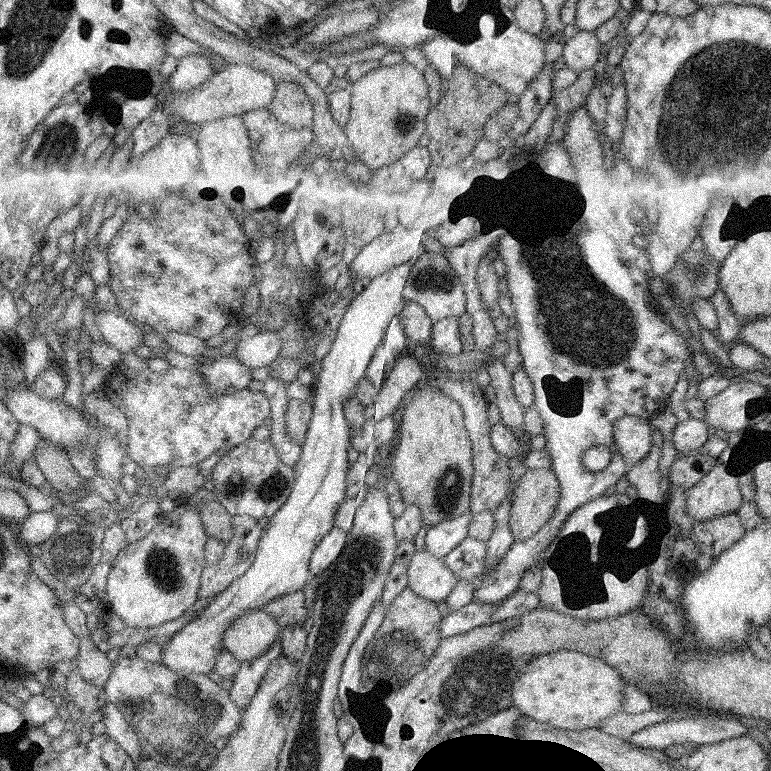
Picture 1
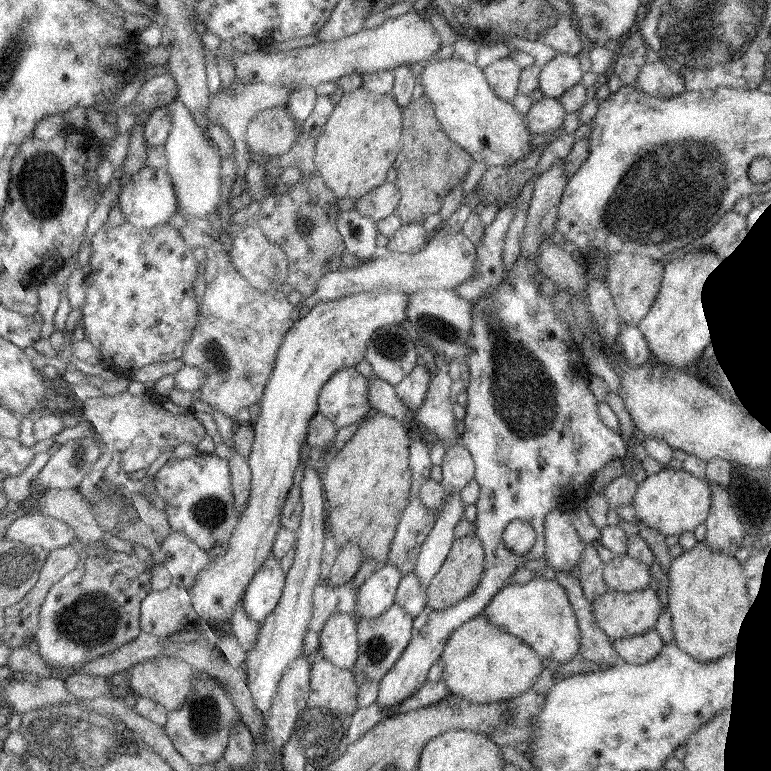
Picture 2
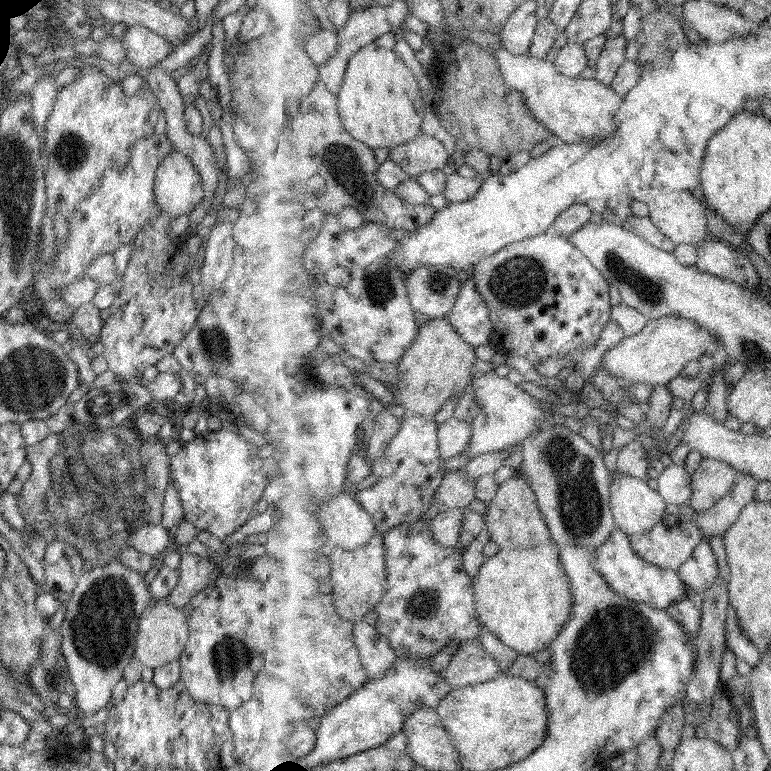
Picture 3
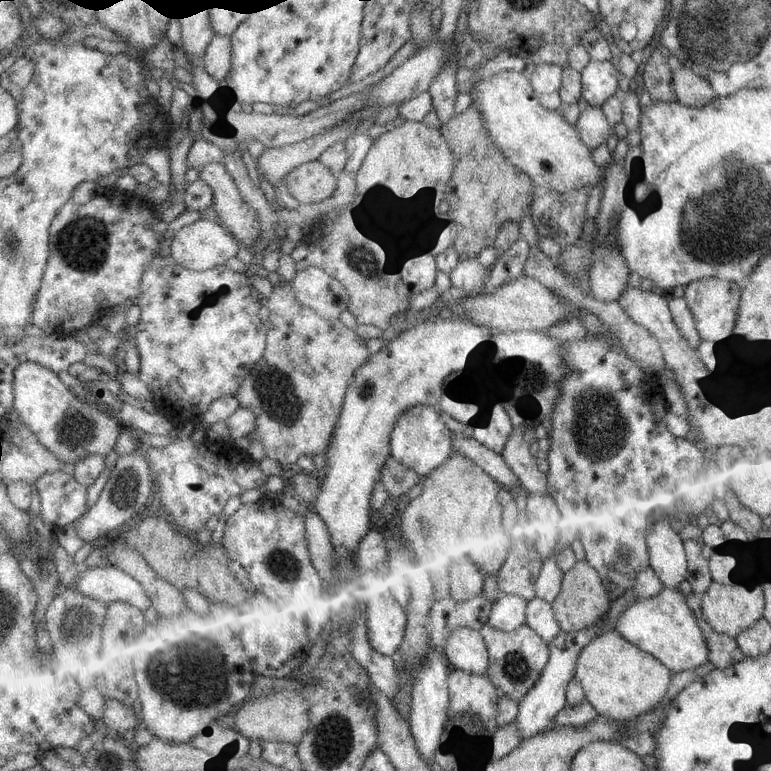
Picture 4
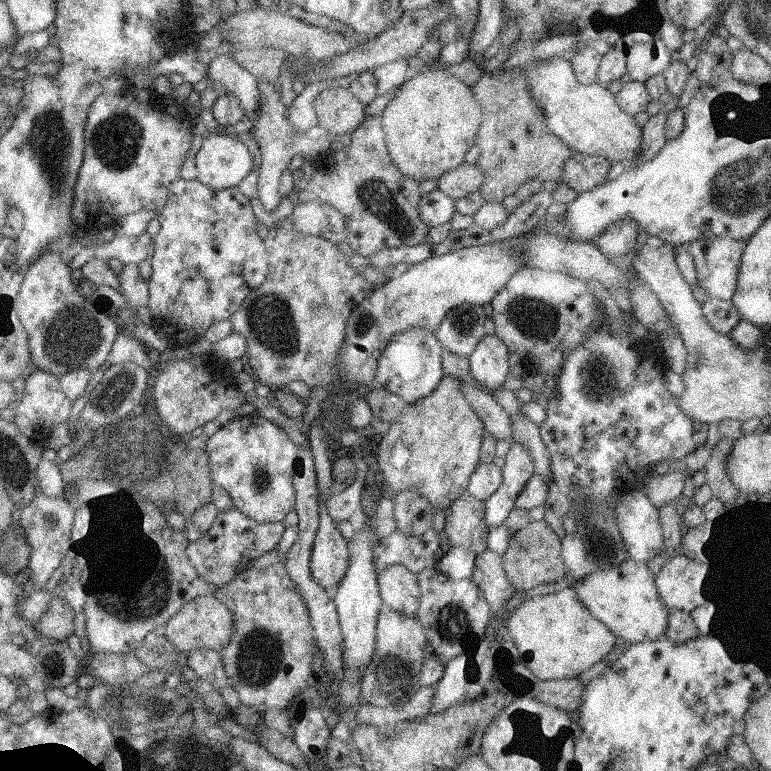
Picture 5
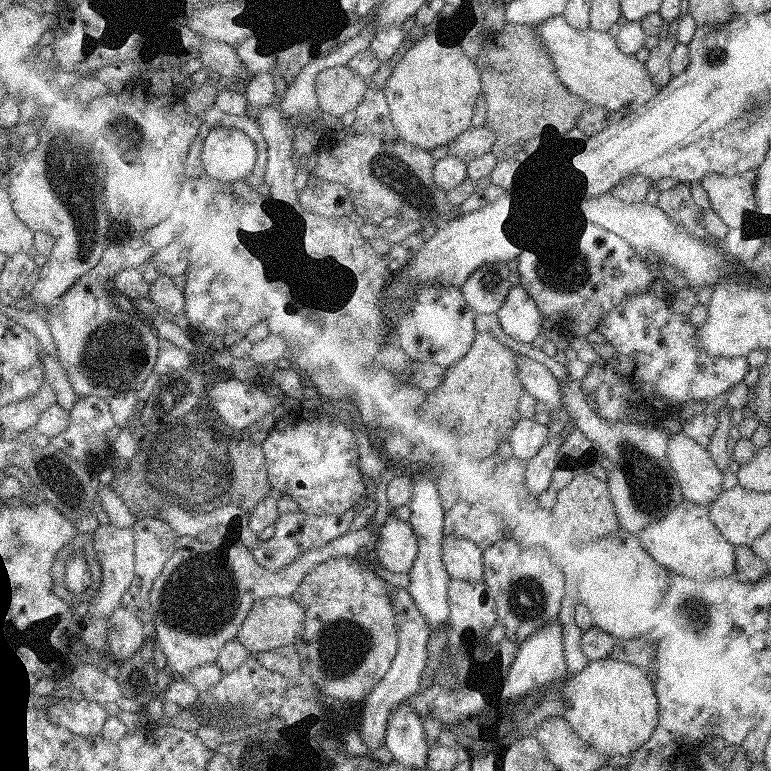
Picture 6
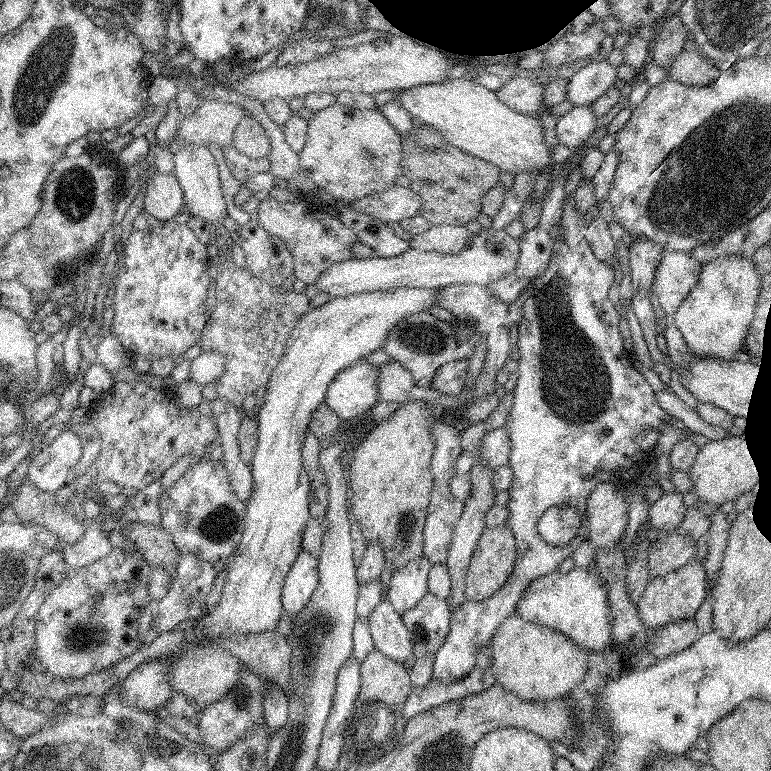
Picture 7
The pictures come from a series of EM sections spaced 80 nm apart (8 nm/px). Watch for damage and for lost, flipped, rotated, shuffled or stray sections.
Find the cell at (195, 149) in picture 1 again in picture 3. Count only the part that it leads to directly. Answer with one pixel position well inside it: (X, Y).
(177, 187)

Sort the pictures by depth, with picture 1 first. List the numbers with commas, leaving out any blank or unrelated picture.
1, 7, 2, 4, 5, 6, 3

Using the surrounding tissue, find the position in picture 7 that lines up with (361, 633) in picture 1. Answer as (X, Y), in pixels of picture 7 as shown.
(339, 708)

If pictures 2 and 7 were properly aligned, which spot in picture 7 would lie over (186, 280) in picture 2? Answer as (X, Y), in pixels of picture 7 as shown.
(198, 267)

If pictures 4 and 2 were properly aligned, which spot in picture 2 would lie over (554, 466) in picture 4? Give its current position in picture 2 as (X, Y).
(473, 427)

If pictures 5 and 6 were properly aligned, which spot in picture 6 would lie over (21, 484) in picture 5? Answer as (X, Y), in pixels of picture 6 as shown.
(84, 508)

